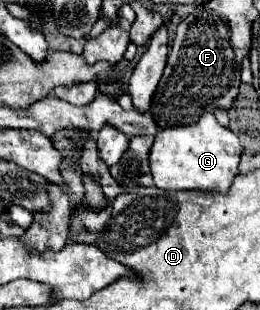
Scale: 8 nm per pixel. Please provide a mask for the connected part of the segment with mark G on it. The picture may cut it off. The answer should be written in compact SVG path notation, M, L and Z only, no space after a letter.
M203 113L203 117L185 127L163 129L155 135L155 143L151 147L151 175L155 187L165 191L185 191L185 189L201 189L201 191L227 191L233 179L239 173L241 161L241 143L237 135L219 125L213 113Z

